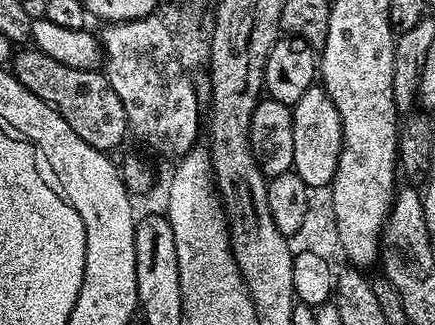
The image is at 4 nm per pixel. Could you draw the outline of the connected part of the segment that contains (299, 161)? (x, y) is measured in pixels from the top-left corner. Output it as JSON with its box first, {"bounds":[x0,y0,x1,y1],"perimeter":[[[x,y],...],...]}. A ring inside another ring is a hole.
{"bounds":[290,84,342,188],"perimeter":[[[315,84],[296,100],[296,104],[290,112],[292,120],[292,170],[304,180],[304,184],[311,188],[323,186],[329,187],[336,176],[336,168],[340,164],[340,152],[342,151],[342,125],[340,124],[340,112],[336,110],[336,104],[332,104],[332,96],[320,84]]]}

